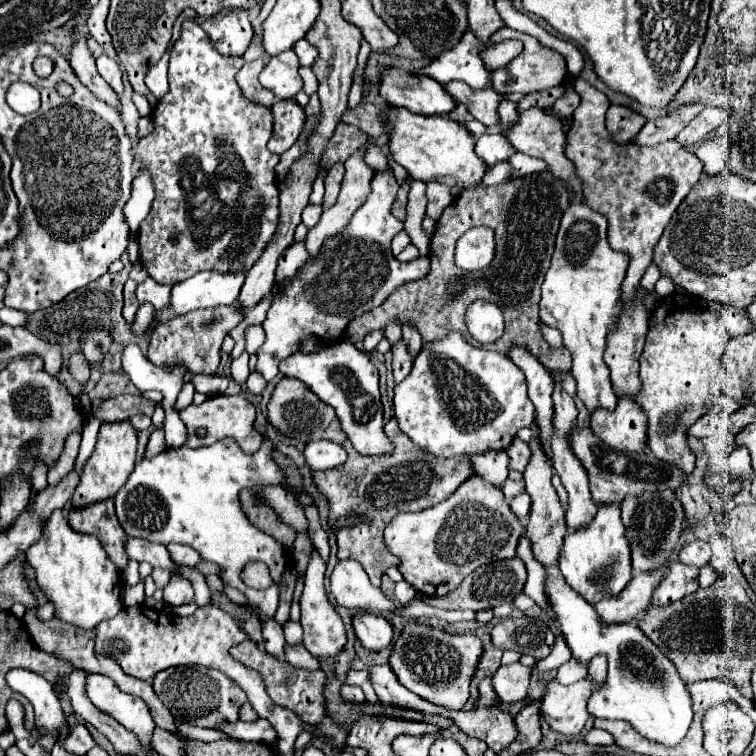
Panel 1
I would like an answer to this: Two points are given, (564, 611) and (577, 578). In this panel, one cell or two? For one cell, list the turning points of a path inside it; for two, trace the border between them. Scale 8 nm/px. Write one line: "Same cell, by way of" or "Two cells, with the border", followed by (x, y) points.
Two cells, with the border (557, 565), (562, 578), (565, 578), (565, 581), (587, 603), (595, 606)

